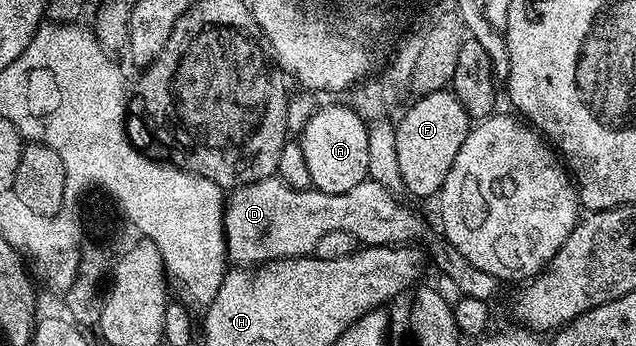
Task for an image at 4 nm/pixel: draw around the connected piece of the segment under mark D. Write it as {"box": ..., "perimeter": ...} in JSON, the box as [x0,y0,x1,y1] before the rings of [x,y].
{"box":[224,177,499,300],"perimeter":[[[277,177],[261,179],[229,192],[224,203],[226,258],[239,267],[274,263],[277,259],[301,259],[314,250],[316,241],[328,233],[343,231],[367,247],[414,245],[426,239],[425,250],[434,254],[434,263],[454,282],[459,296],[467,299],[493,300],[498,291],[499,276],[476,269],[446,237],[430,227],[410,207],[398,200],[395,192],[384,189],[372,178],[366,178],[348,193],[324,193],[313,189],[290,188]]]}

